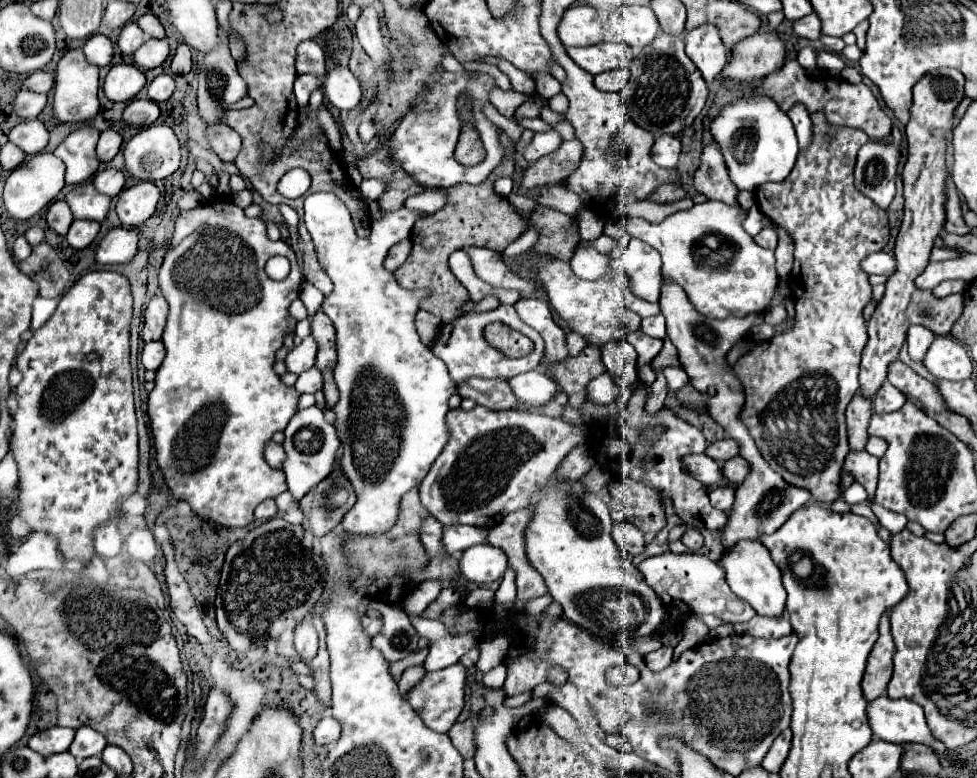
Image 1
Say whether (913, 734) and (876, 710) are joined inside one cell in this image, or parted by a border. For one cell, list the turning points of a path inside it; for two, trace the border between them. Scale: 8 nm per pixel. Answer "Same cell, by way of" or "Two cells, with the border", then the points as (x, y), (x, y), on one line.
Same cell, by way of (908, 735), (892, 729)

